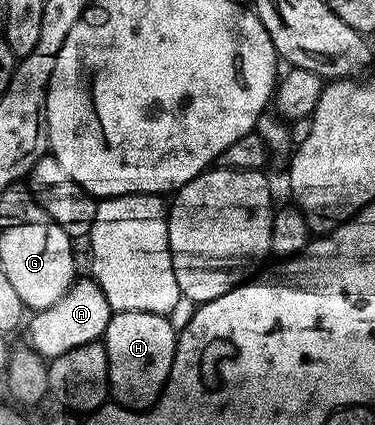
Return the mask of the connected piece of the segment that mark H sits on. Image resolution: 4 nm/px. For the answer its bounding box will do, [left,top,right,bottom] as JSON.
[102,311,178,409]

